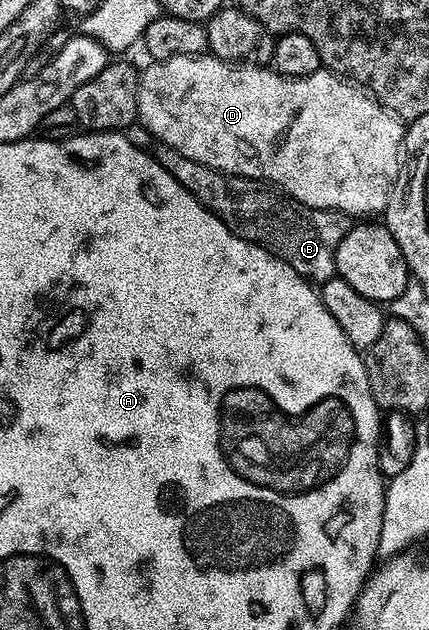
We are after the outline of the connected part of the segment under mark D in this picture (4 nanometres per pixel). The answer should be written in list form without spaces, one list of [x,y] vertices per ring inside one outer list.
[[[212,53],[195,57],[171,57],[162,63],[153,61],[148,65],[150,67],[146,71],[142,70],[139,75],[137,117],[140,126],[145,126],[158,139],[156,141],[158,144],[174,147],[185,157],[191,157],[191,161],[213,167],[216,171],[225,171],[228,175],[245,175],[253,180],[268,181],[280,188],[289,198],[298,199],[303,205],[311,205],[328,211],[340,211],[341,214],[350,217],[377,217],[384,212],[389,194],[393,192],[393,186],[397,183],[397,175],[400,173],[406,124],[398,119],[394,112],[382,107],[360,86],[346,81],[340,75],[334,75],[332,79],[329,79],[333,72],[328,69],[316,71],[302,79],[292,79],[286,75],[280,75],[278,71],[265,65],[226,61],[217,58]]]

